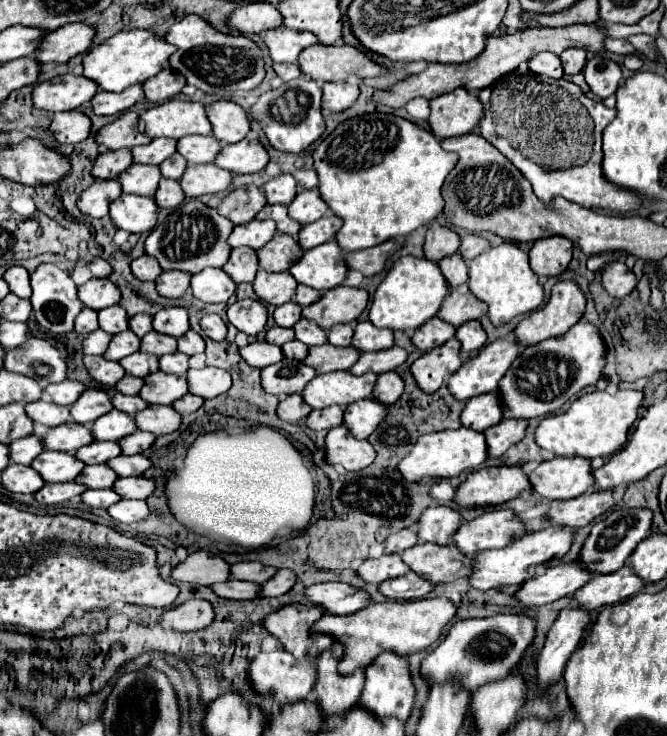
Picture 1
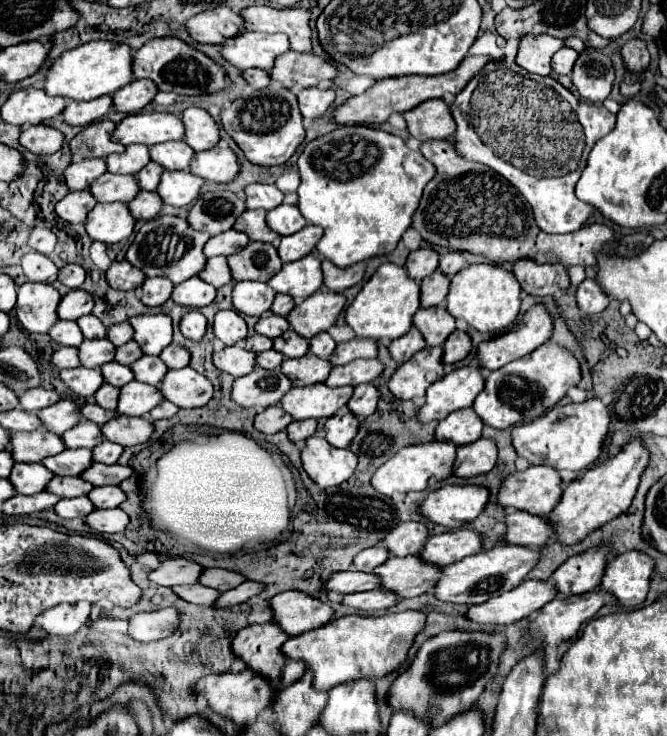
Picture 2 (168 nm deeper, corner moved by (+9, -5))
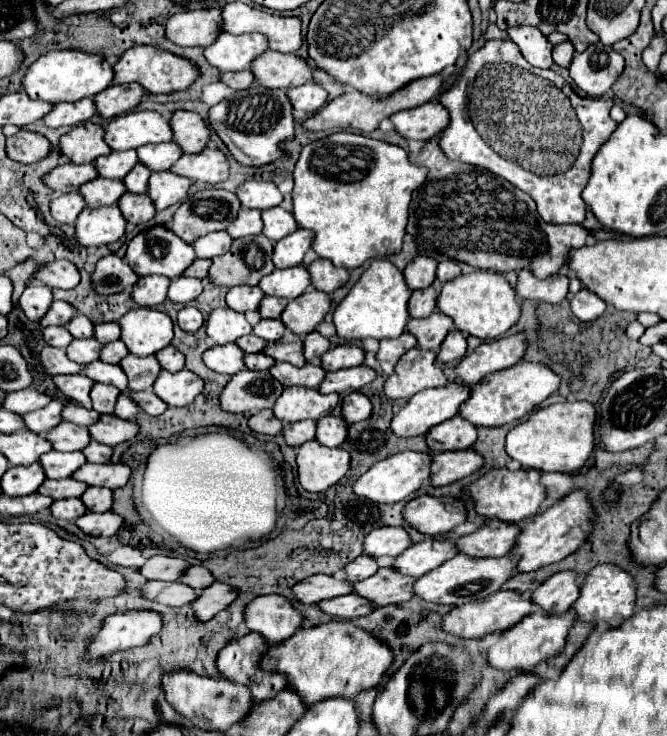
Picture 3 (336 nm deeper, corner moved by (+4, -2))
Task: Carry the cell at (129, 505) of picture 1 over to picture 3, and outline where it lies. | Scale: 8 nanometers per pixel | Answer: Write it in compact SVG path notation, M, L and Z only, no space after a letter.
M110 510L102 514L86 512L74 524L88 536L114 536L122 526L122 518Z

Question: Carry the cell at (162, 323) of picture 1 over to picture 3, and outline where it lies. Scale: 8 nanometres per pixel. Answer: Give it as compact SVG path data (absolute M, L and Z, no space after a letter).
M136 308L132 312L126 312L120 320L118 320L122 332L120 332L120 340L126 344L128 352L134 356L150 356L156 354L158 350L162 350L164 346L170 344L172 340L172 320L166 312L160 312L156 308Z

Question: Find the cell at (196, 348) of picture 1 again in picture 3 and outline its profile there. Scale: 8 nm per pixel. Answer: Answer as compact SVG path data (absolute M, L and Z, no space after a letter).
M166 346L160 352L154 354L162 366L162 370L168 372L180 372L184 370L184 354L180 350L176 350L174 346Z

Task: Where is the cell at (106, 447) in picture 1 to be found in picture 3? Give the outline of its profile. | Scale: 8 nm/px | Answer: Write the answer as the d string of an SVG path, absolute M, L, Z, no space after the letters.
M48 452L44 456L40 456L38 460L44 468L46 478L54 478L54 480L62 480L62 478L70 478L82 464L86 464L86 458L82 452Z

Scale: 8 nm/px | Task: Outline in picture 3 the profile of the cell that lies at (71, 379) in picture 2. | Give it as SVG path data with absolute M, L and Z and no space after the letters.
M72 374L72 376L54 376L52 378L56 388L70 400L74 400L76 404L84 406L84 408L90 408L90 388L92 388L92 380L88 376L82 376L82 374Z

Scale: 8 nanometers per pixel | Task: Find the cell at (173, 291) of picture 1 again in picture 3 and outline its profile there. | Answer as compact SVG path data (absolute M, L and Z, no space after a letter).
M144 276L132 286L132 300L140 306L154 308L166 300L166 292L170 286L170 278L166 276Z

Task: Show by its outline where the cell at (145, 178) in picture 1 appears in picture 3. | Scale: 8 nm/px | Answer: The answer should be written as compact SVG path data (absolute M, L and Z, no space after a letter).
M96 178L96 180L90 180L88 184L82 184L78 192L82 194L82 198L86 202L86 208L96 208L96 206L116 204L120 194L126 192L126 188L120 180Z

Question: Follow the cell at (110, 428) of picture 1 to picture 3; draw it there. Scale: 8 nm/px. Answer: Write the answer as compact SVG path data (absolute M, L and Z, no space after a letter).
M62 422L52 432L44 434L44 438L52 444L54 450L58 452L72 452L72 450L84 450L86 444L90 442L90 436L86 428L80 428L70 422Z

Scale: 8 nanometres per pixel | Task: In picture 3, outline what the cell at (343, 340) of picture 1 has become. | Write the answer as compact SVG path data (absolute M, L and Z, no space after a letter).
M310 332L304 338L304 356L306 356L306 360L320 358L328 348L330 348L330 342L324 336L320 336L318 332Z

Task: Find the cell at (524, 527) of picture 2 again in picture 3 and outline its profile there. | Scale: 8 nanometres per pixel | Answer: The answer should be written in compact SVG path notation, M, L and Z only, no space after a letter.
M488 520L476 532L462 536L456 540L456 550L466 556L476 558L490 558L490 556L504 556L512 550L520 534L520 526L504 524L500 520Z

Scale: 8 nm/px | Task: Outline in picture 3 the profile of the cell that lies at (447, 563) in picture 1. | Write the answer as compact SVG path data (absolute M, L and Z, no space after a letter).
M380 568L374 576L354 582L352 588L358 596L370 600L376 608L388 606L388 604L400 604L410 600L412 594L412 584L416 578L402 576L394 568Z

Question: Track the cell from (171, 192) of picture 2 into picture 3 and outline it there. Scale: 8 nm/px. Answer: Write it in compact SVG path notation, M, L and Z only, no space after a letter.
M152 172L148 178L148 196L156 210L164 210L186 198L190 180L172 172Z

